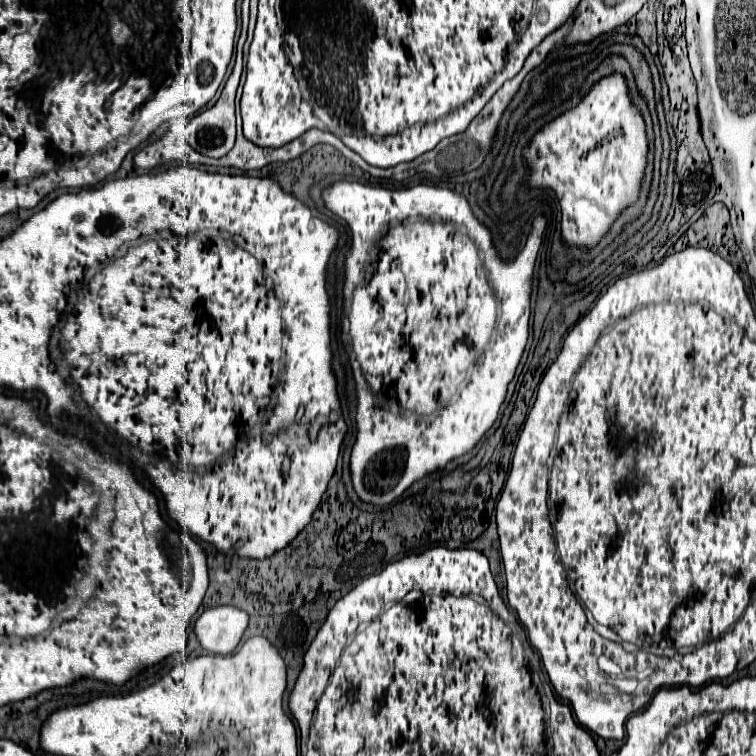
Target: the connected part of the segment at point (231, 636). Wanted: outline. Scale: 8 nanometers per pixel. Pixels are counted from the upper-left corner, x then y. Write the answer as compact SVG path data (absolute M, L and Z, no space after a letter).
M234 606L208 608L194 622L200 646L214 654L230 654L248 626L248 614Z

